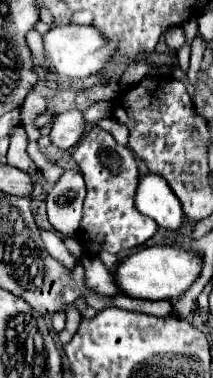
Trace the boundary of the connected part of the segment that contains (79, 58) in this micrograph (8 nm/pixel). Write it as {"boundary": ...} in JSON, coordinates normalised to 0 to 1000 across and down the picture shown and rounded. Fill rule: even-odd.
{"boundary":[[[263,66],[207,93],[207,119],[225,156],[282,204],[376,209],[469,193],[516,161],[545,156],[554,98],[488,98],[488,87],[441,66]]]}

